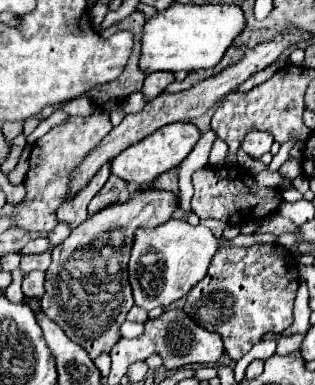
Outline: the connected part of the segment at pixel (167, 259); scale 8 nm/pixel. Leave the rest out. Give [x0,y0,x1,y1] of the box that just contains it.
[128,218,218,310]

